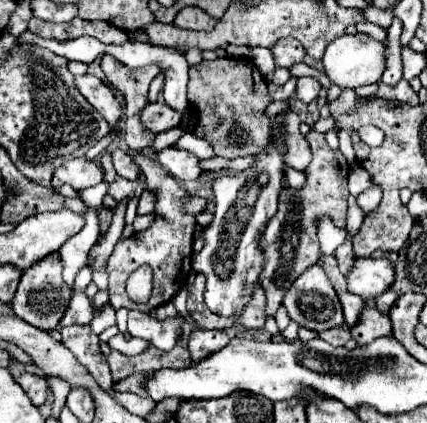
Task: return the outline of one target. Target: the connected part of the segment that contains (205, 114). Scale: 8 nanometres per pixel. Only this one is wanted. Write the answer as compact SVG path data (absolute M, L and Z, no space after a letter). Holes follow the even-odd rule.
M217 58L213 62L203 60L199 66L193 66L189 72L187 98L193 102L199 118L193 134L205 138L215 152L225 152L225 158L233 160L239 156L253 156L269 142L271 120L263 116L263 110L271 104L267 84L259 68L247 58ZM195 68L199 70L199 84L193 82Z

